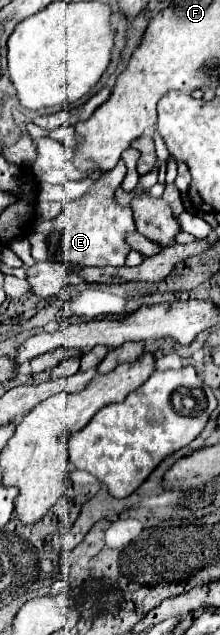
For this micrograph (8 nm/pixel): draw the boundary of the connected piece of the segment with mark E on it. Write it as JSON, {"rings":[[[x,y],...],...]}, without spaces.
{"rings":[[[123,160],[117,162],[117,166],[103,174],[101,178],[95,180],[95,184],[77,200],[69,202],[63,212],[53,218],[53,220],[37,220],[33,224],[33,230],[29,232],[29,242],[31,242],[31,256],[35,260],[53,260],[53,262],[61,262],[61,264],[69,264],[69,266],[123,266],[127,254],[131,252],[131,246],[127,244],[127,234],[135,232],[135,224],[133,224],[133,214],[129,206],[121,206],[115,198],[115,190],[119,188],[119,184],[125,178],[125,164]]]}

